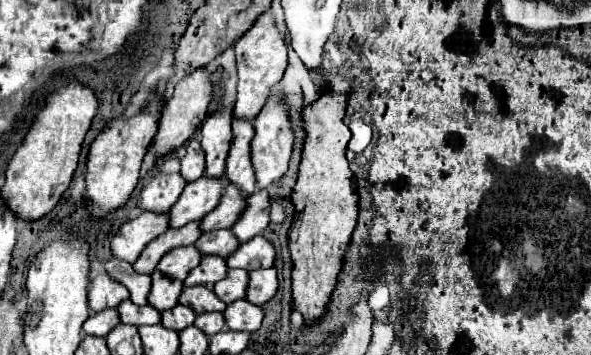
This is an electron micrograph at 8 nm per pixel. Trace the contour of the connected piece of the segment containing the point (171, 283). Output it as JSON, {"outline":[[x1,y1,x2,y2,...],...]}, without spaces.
{"outline":[[157,270,151,274,151,292,147,296,147,302,157,308,159,312,169,310,177,304,177,298,183,290,183,282,175,282,173,278,167,280,163,274,157,274]]}

